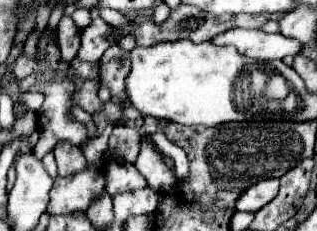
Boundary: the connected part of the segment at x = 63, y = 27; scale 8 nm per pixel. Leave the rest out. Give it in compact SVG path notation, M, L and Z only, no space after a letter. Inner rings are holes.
M64 16L64 20L58 24L60 44L64 46L64 58L66 62L72 62L76 58L76 52L80 48L80 30L76 28L72 16Z

